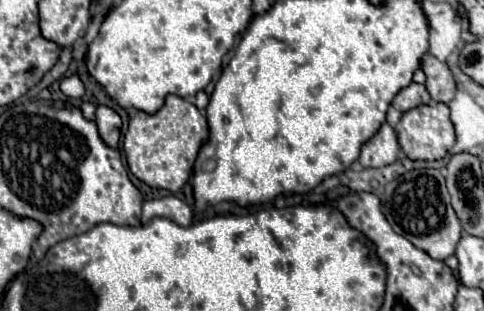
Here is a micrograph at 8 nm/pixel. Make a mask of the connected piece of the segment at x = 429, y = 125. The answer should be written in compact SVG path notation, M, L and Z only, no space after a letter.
M427 104L427 106L417 106L409 112L405 112L395 126L399 146L411 160L441 160L447 156L449 148L455 144L455 130L449 120L449 108L447 104Z

